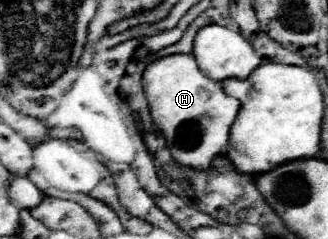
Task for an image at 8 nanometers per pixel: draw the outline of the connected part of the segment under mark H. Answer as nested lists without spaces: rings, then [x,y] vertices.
[[[169,55],[169,57],[157,59],[155,63],[151,63],[145,69],[143,87],[145,87],[147,101],[149,101],[149,111],[151,111],[153,123],[163,133],[163,137],[167,139],[167,145],[171,149],[173,159],[185,167],[191,167],[191,169],[199,169],[199,171],[209,169],[213,159],[229,143],[229,129],[231,129],[239,109],[241,109],[241,101],[227,95],[223,91],[221,81],[213,81],[207,75],[203,75],[201,69],[197,67],[197,61],[193,55]]]

